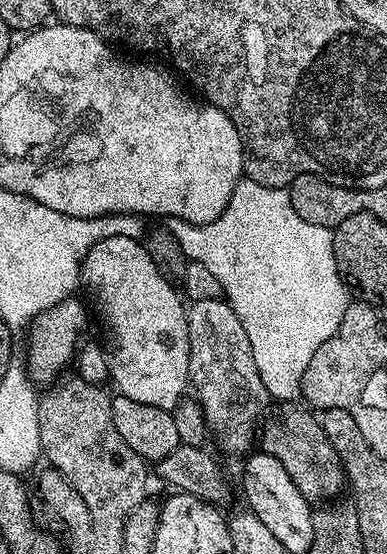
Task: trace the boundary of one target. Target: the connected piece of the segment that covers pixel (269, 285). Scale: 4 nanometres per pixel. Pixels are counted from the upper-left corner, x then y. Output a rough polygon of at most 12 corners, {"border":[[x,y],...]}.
{"border":[[246,177],[202,226],[171,218],[219,280],[270,399],[351,301],[333,230]]}

